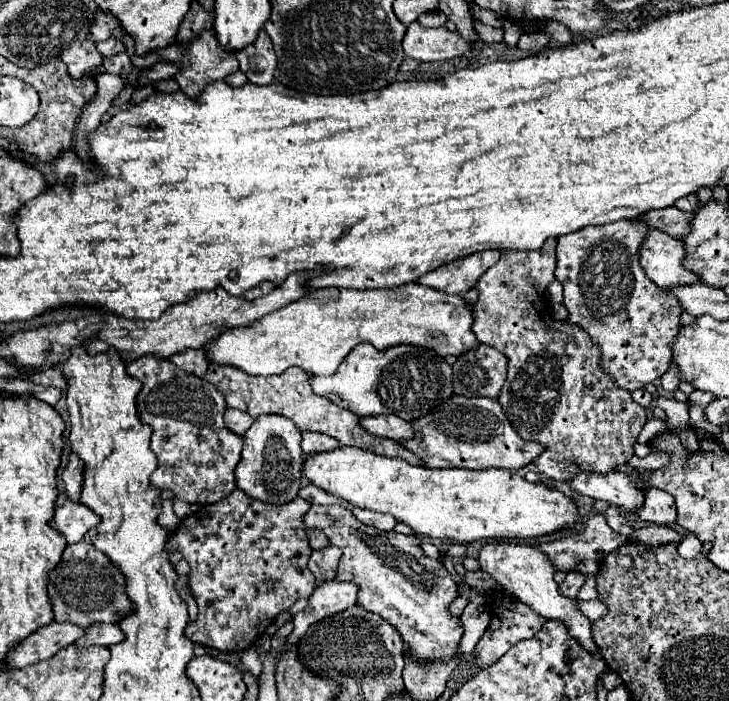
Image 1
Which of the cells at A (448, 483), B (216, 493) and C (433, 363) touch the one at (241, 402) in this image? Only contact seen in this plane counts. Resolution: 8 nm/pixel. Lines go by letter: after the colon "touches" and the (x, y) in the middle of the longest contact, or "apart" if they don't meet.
A: touches (380, 454)
B: touches (201, 378)
C: touches (331, 400)

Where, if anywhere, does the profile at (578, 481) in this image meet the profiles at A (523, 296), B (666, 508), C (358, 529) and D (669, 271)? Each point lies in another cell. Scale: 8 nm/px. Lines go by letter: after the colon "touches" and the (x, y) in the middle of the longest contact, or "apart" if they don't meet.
A: touches (592, 470)
B: touches (642, 502)
C: apart
D: apart

